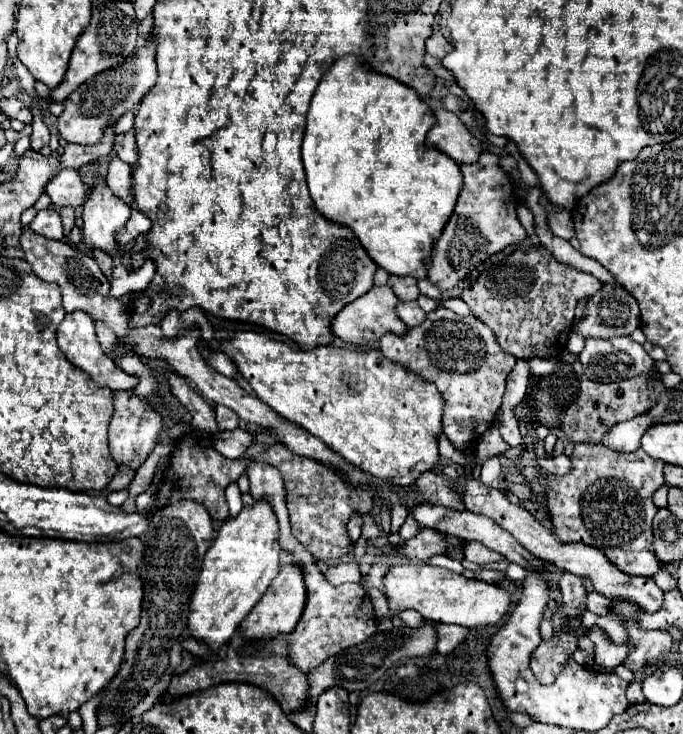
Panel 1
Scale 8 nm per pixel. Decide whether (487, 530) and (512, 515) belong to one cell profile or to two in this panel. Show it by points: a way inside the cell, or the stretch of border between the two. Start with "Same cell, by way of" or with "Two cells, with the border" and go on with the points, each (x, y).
Two cells, with the border (466, 510), (491, 518), (496, 524), (502, 526), (504, 530), (510, 532), (526, 550), (544, 560)

